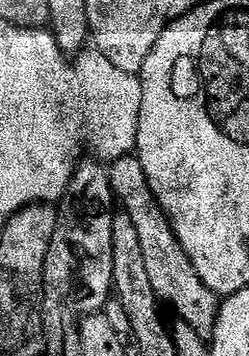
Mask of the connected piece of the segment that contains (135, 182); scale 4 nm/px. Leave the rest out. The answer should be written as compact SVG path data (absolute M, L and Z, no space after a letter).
M129 156L116 158L111 163L108 175L112 181L112 192L117 203L132 220L142 243L142 256L146 260L146 272L150 272L150 284L154 284L157 298L168 302L176 309L176 318L190 324L195 330L212 332L216 328L216 319L220 315L221 299L198 276L190 256L182 248L176 234L172 231L172 223L158 204L150 184L146 180L146 172L142 168L139 157Z

